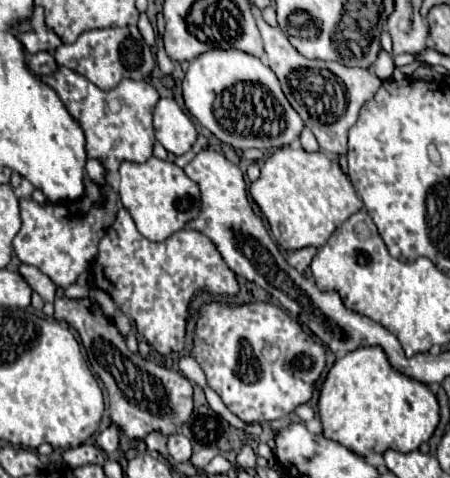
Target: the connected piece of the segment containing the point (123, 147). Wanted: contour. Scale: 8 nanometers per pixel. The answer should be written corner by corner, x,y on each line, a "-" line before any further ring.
57,67
57,73
51,73
49,77
41,77
43,83
53,87
69,113
81,123
85,139
87,139
87,157
99,159
109,175
109,183
117,187
119,181
119,165
123,161
135,161
145,163
149,157
153,157
153,145
155,145
155,129
153,129
153,109
159,101
159,93
155,87
151,87
147,81
121,81
117,89
103,91
79,73

